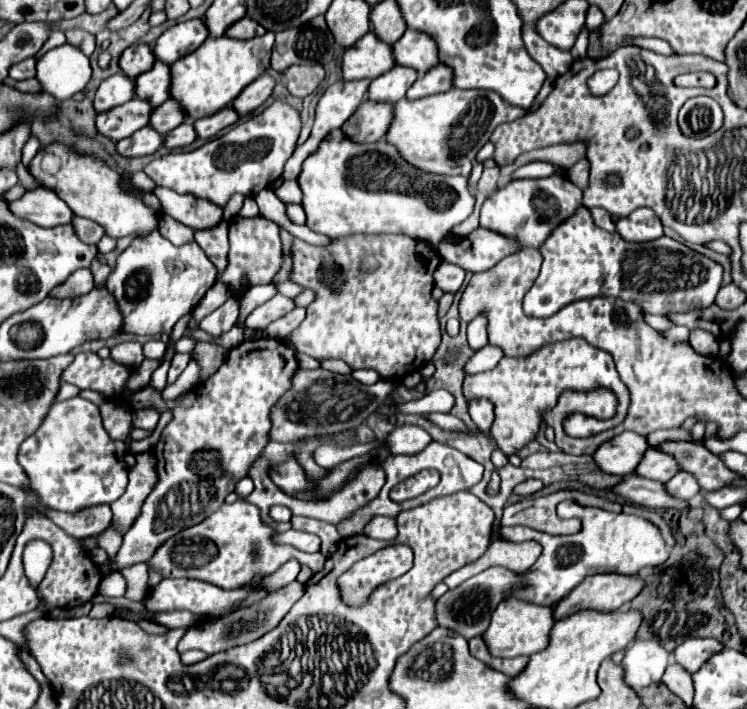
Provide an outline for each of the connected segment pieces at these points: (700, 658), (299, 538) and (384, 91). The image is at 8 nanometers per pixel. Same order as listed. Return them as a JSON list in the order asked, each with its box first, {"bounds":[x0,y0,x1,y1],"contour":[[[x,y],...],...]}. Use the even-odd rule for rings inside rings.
[{"bounds":[672,638,722,674],"contour":[[[694,638],[676,646],[676,650],[672,652],[672,660],[680,664],[688,674],[694,674],[708,660],[708,656],[720,650],[722,644],[714,642],[712,638]]]},{"bounds":[274,530,320,552],"contour":[[[288,530],[288,532],[277,533],[274,541],[278,544],[290,544],[302,552],[318,552],[320,550],[320,538],[308,532],[298,532],[298,530]]]},{"bounds":[368,66,416,102],"contour":[[[394,66],[388,70],[388,74],[382,74],[380,78],[374,78],[368,88],[368,100],[372,102],[398,102],[406,96],[412,82],[416,82],[416,72],[408,70],[404,66]]]}]

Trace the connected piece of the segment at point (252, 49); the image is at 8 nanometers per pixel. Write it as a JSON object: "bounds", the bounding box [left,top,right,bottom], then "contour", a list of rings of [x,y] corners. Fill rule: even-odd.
{"bounds":[170,32,274,122],"contour":[[[266,32],[264,36],[252,40],[232,40],[226,36],[206,38],[200,48],[170,66],[170,98],[184,108],[184,114],[188,114],[188,122],[212,116],[216,110],[232,104],[232,100],[268,68],[272,44],[274,32]]]}

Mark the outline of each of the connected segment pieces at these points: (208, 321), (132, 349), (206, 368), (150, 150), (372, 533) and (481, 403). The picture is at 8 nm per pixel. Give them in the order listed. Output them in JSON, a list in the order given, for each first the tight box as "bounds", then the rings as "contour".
[{"bounds":[198,296,240,338],"contour":[[[230,296],[230,298],[224,302],[224,306],[220,306],[218,310],[214,310],[212,314],[208,314],[198,326],[200,326],[206,334],[218,338],[218,336],[222,336],[224,332],[228,332],[228,330],[236,324],[238,308],[240,308],[238,298],[232,298],[232,296]]]},{"bounds":[110,342,144,368],"contour":[[[124,342],[110,348],[110,358],[126,368],[138,368],[144,360],[143,346],[138,342]]]},{"bounds":[194,342,228,384],"contour":[[[198,342],[196,344],[194,356],[196,356],[196,360],[200,364],[200,370],[202,370],[200,378],[198,378],[198,384],[206,382],[208,376],[212,376],[212,372],[220,364],[224,364],[226,354],[228,354],[228,350],[224,346],[220,346],[220,344],[214,344],[214,342]]]},{"bounds":[116,128,162,158],"contour":[[[140,128],[130,138],[124,138],[116,144],[116,150],[124,158],[138,158],[154,154],[162,146],[162,136],[152,128]]]},{"bounds":[364,516,398,540],"contour":[[[376,516],[372,518],[372,522],[368,522],[368,526],[364,528],[364,534],[378,540],[394,540],[398,536],[396,520],[386,518],[386,516]]]},{"bounds":[470,400,494,436],"contour":[[[474,400],[474,402],[470,402],[470,416],[484,430],[486,436],[490,436],[488,426],[492,424],[492,414],[494,414],[492,412],[492,404],[488,400]]]}]

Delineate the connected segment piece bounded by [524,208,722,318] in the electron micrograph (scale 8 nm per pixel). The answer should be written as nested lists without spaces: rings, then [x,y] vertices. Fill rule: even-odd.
[[[580,208],[568,222],[562,222],[544,242],[540,248],[542,252],[542,270],[530,288],[530,292],[524,298],[524,314],[526,316],[538,316],[546,318],[562,310],[564,306],[584,300],[584,298],[596,298],[596,296],[612,296],[636,302],[644,308],[648,314],[674,314],[674,312],[690,312],[690,310],[704,310],[714,304],[714,296],[722,282],[722,266],[712,262],[710,258],[690,250],[688,246],[662,236],[652,242],[626,242],[620,234],[610,234],[602,228],[598,228],[590,216],[588,208]]]

